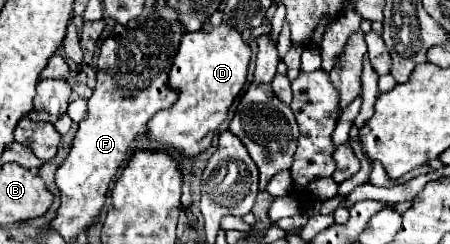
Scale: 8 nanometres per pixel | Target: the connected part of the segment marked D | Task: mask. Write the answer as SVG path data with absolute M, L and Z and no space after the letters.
M206 20L206 26L202 26L202 32L186 32L182 36L178 54L174 58L174 66L170 70L170 86L178 92L178 100L170 108L156 112L154 118L148 122L148 136L154 142L166 148L180 148L186 156L198 156L210 146L214 132L226 120L234 98L242 92L246 84L246 74L250 64L250 46L242 40L242 34L236 28L230 28L226 22L212 26L210 20Z

